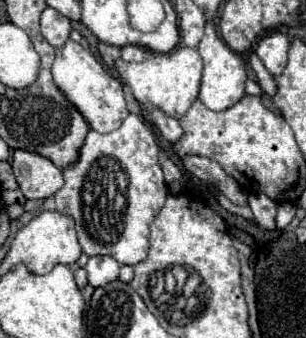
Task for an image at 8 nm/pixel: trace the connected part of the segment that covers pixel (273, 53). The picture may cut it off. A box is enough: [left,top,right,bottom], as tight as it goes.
[255,31,289,77]

